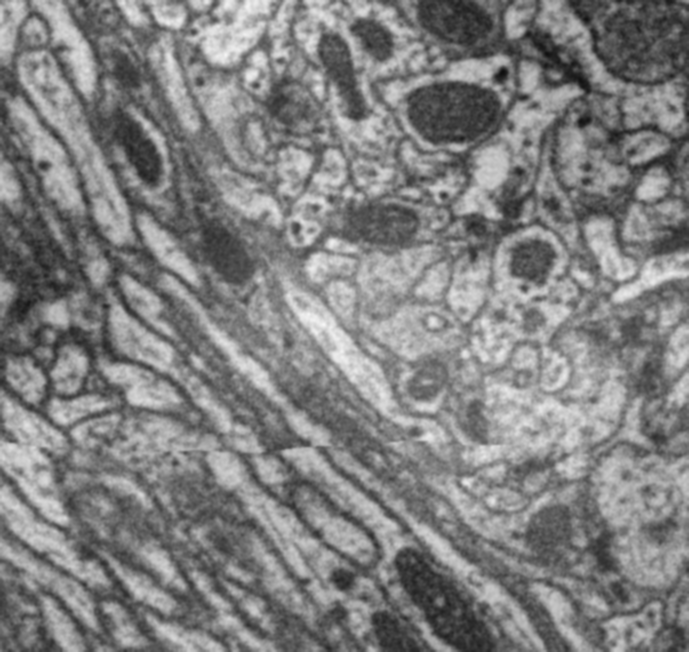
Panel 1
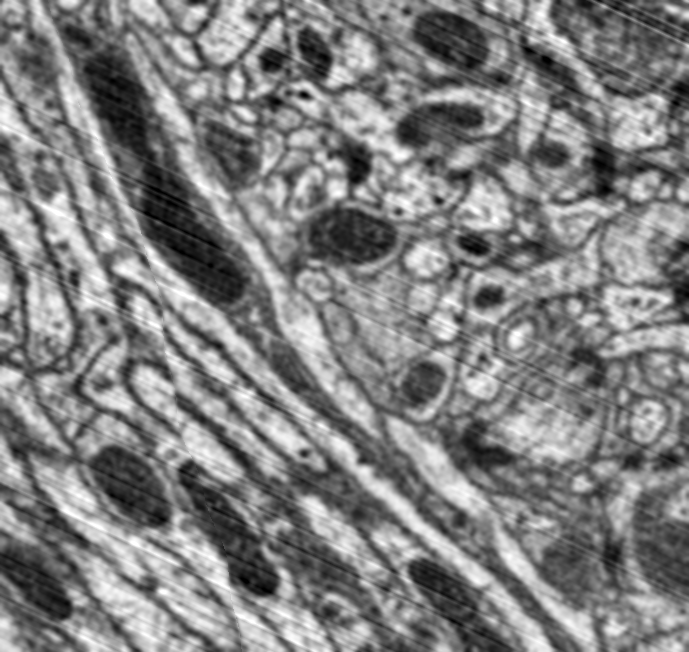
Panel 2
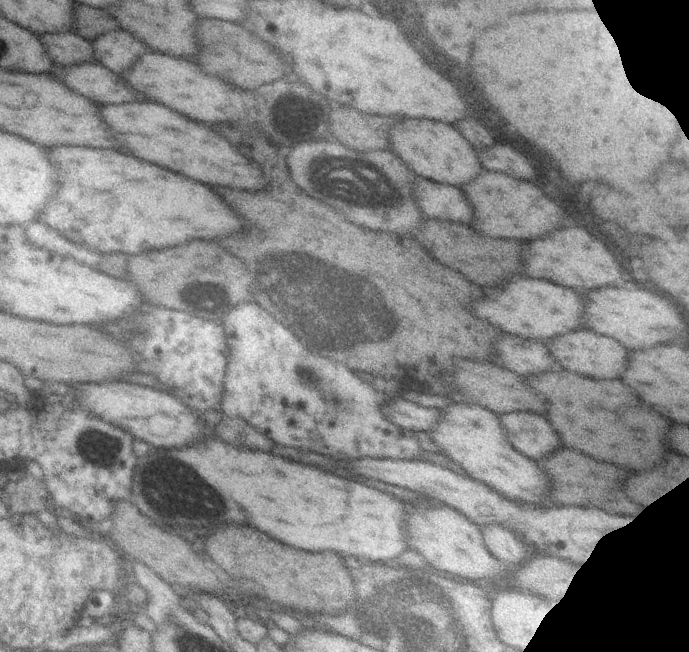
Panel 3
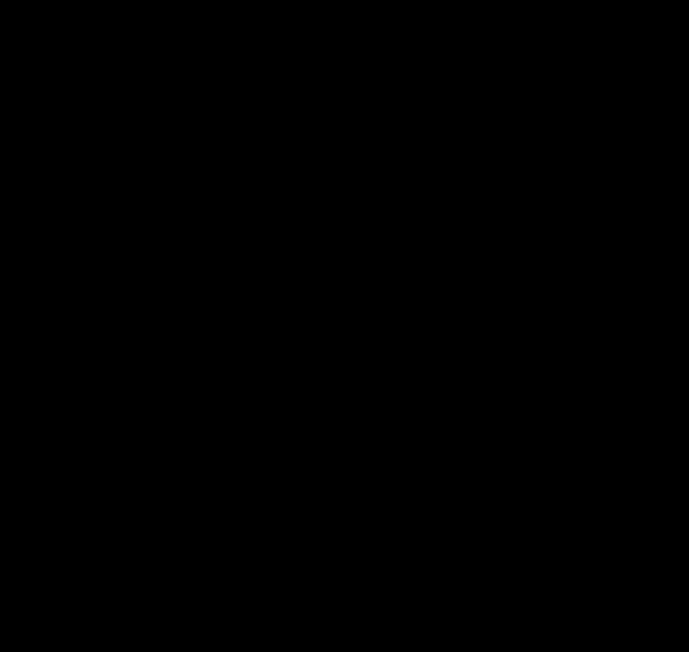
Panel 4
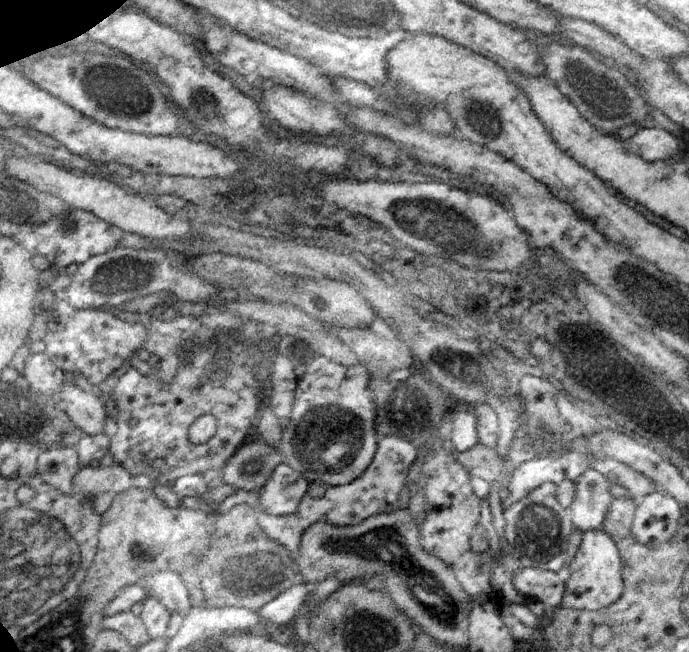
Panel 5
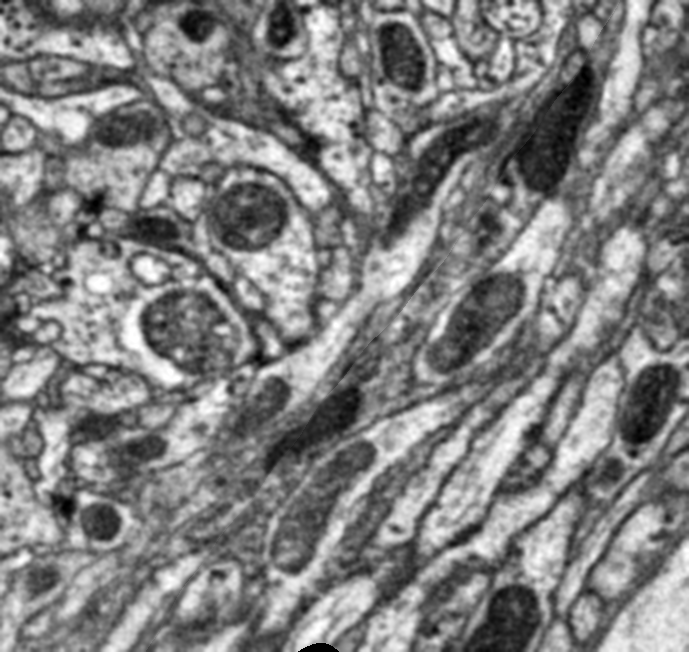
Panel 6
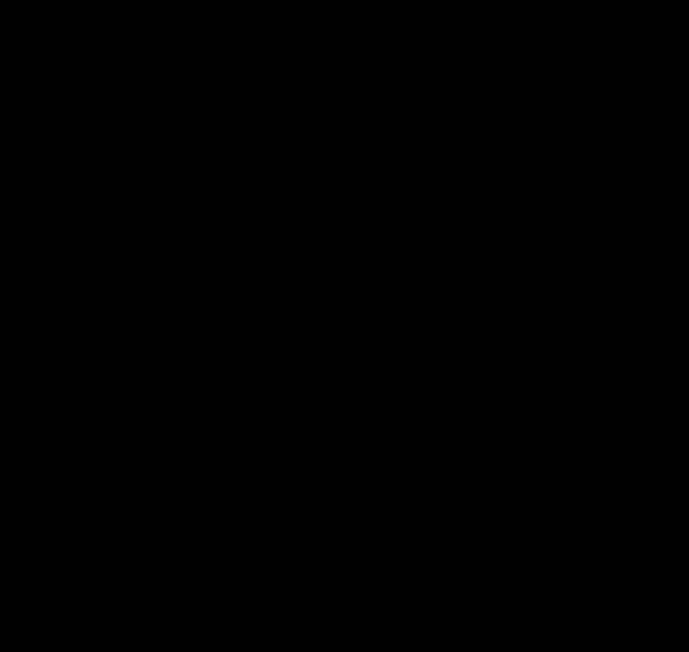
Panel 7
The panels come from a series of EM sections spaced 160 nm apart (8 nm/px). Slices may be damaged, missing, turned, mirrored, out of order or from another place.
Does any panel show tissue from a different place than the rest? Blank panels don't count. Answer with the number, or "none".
3

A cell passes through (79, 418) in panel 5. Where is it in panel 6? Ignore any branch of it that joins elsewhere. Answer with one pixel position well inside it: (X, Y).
(25, 381)

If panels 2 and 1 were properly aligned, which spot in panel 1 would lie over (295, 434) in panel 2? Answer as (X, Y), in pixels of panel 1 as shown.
(307, 421)

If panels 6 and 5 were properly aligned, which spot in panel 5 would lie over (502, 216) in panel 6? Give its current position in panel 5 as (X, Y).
(537, 319)

